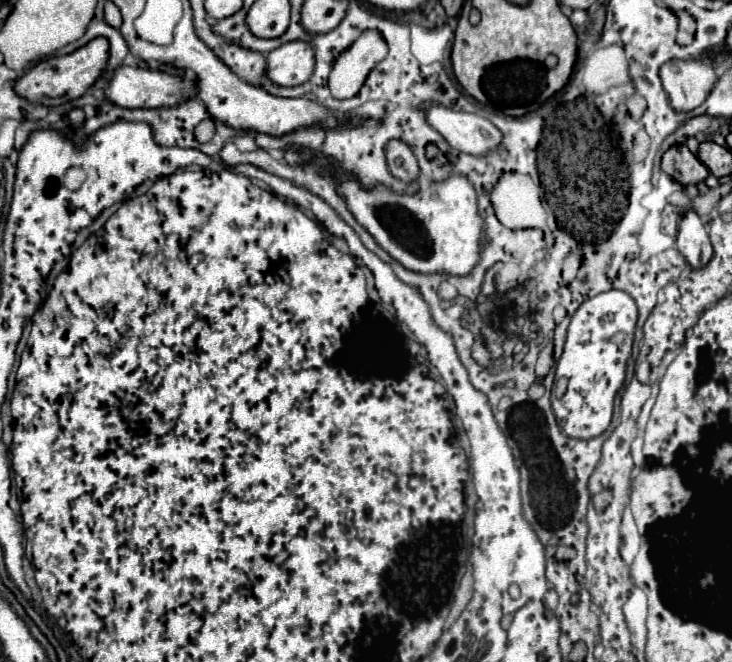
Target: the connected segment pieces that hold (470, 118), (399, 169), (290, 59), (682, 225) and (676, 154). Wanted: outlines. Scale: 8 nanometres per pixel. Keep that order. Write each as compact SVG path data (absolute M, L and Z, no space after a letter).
M426 104L424 110L428 124L436 128L452 148L460 152L482 156L502 142L500 130L482 116L444 108L440 104Z
M390 140L386 144L386 160L392 176L400 178L402 182L414 182L420 176L412 148L402 140Z
M294 40L268 52L268 78L278 86L304 84L314 72L314 48L310 42Z
M694 210L682 212L678 220L678 236L676 248L688 260L692 268L702 268L712 258L712 244L708 238L706 224Z
M674 144L664 152L662 170L684 186L698 184L710 174L708 168L698 160L696 154L688 150L686 144Z

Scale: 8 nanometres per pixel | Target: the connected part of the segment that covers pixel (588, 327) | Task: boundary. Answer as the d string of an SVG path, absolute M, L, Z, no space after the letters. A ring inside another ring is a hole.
M620 290L596 294L574 312L562 358L556 364L556 378L566 376L568 388L566 394L552 404L556 420L568 436L588 440L610 426L614 396L626 378L626 360L632 352L636 320L636 302Z

